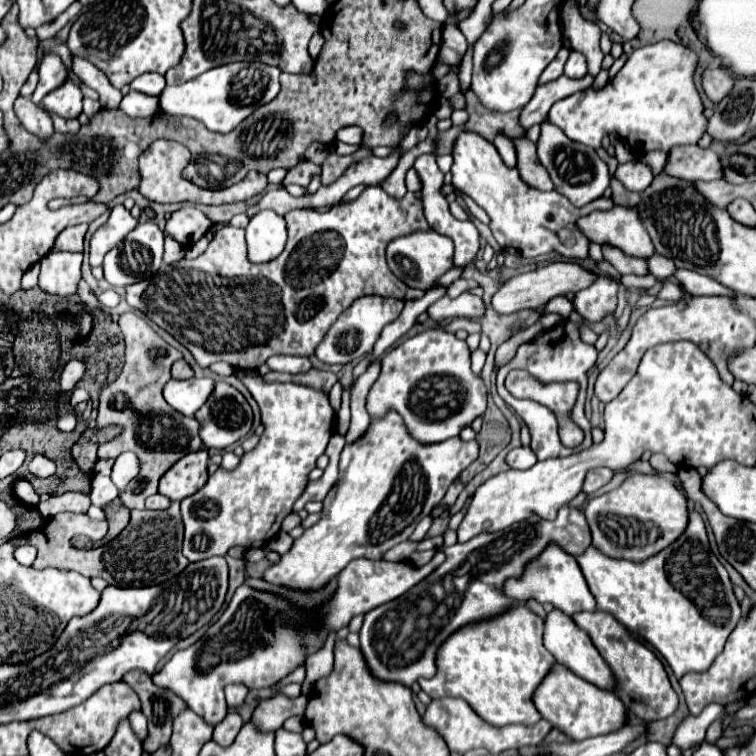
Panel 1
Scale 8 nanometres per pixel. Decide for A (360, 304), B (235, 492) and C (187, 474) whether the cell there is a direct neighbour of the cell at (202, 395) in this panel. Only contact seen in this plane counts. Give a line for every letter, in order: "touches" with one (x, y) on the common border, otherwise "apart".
A: apart
B: apart
C: apart

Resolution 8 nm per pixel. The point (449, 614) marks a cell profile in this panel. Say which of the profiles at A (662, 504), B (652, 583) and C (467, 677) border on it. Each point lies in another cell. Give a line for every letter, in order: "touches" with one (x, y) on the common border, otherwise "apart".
A: touches (588, 527)
B: touches (583, 550)
C: touches (457, 630)

